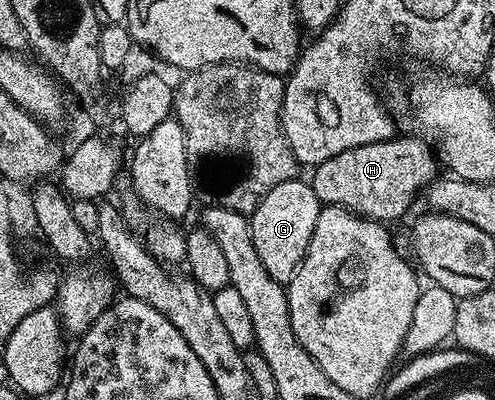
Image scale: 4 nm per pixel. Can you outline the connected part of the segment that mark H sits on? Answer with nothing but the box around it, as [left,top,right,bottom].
[312,135,440,223]

